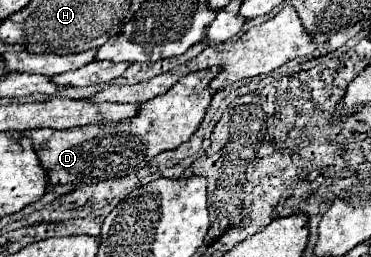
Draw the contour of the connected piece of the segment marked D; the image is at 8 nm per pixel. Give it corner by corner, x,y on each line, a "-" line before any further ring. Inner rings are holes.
210,67
192,75
184,75
168,93
146,101
140,113
132,119
124,119
120,123
84,125
64,131
36,129
24,131
24,137
32,139
34,149
44,163
44,169
48,171
50,185
68,183
80,187
136,173
146,167
148,161
158,153
176,149
194,135
214,95
214,91
210,89
210,81
220,71
220,67

